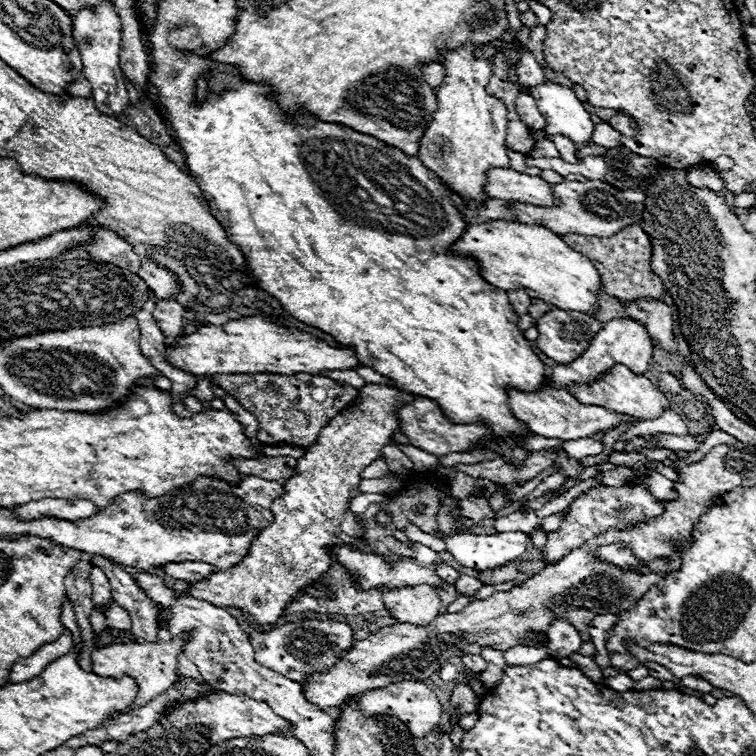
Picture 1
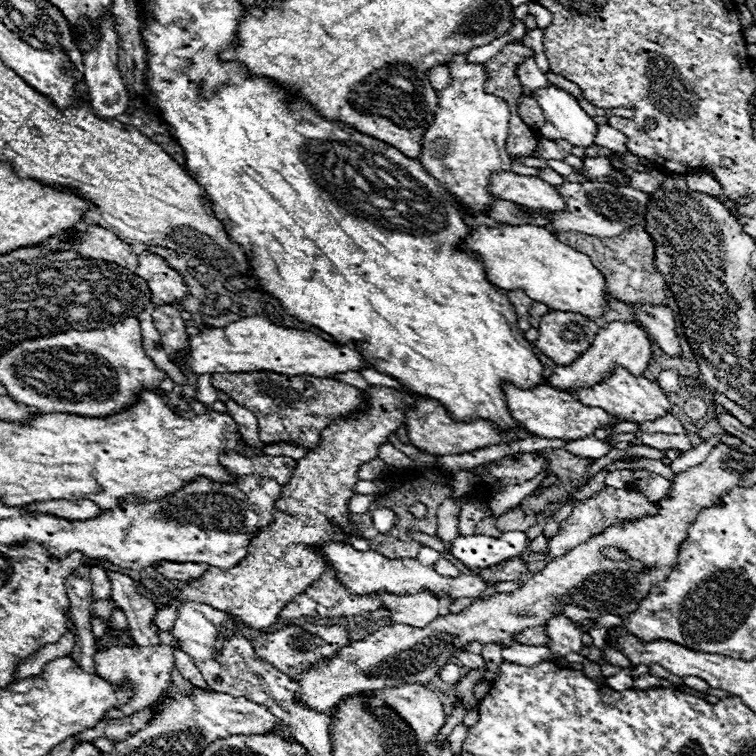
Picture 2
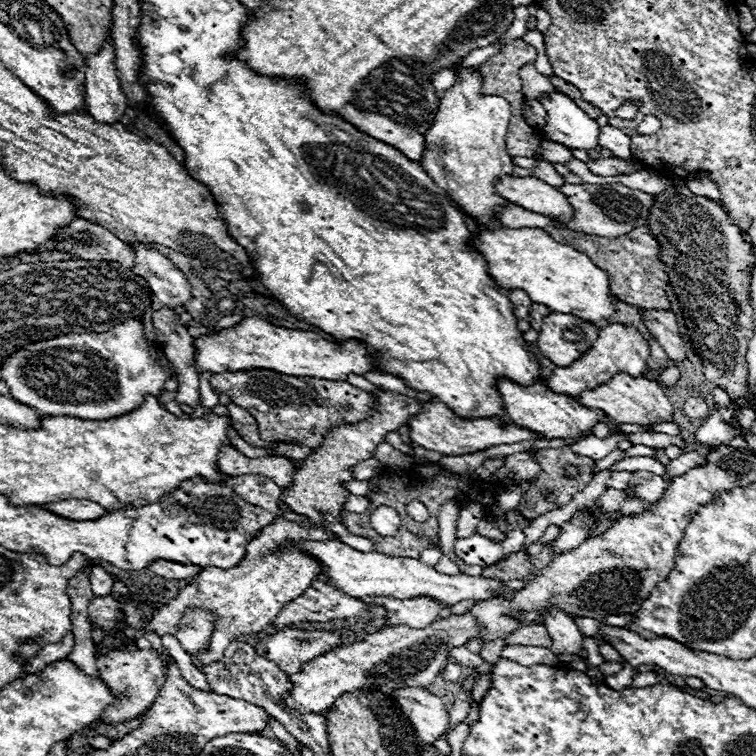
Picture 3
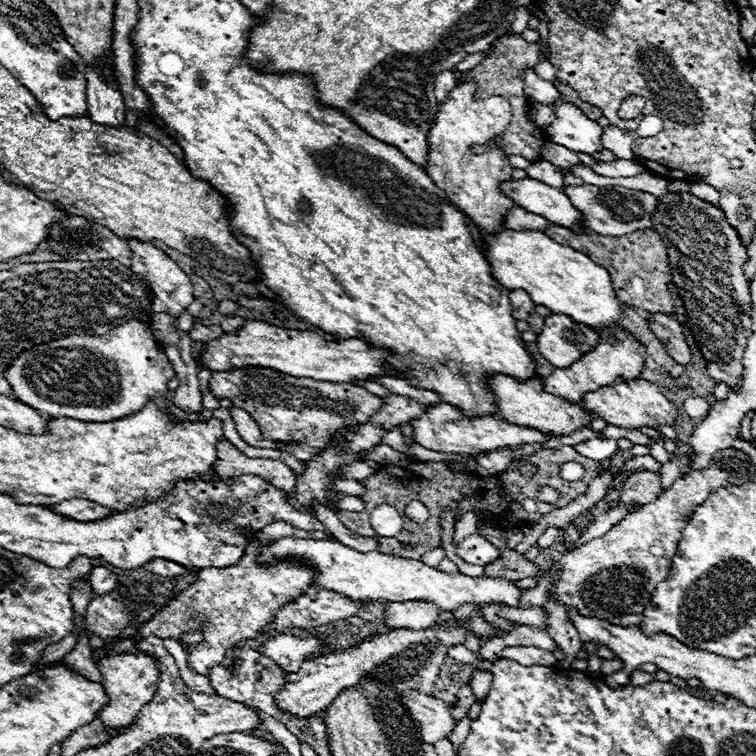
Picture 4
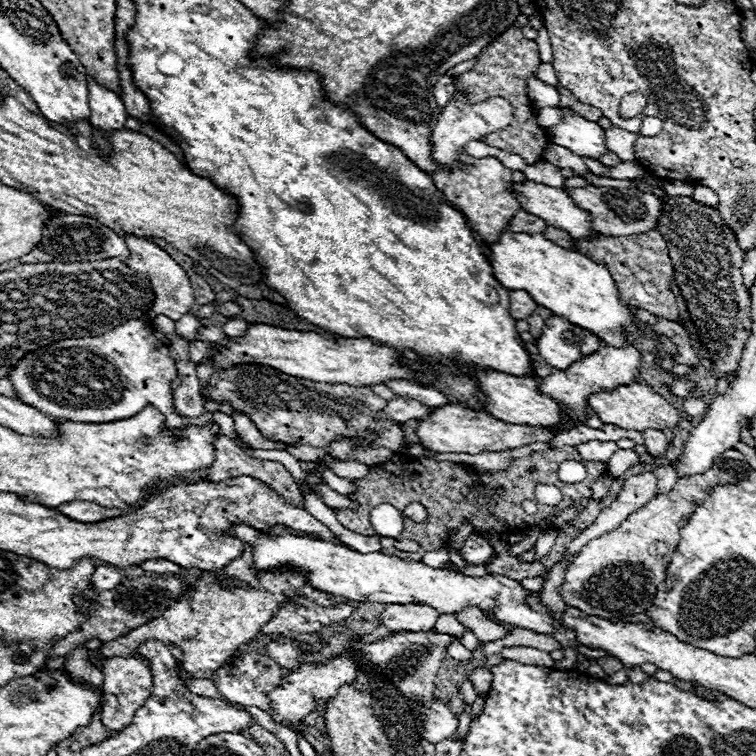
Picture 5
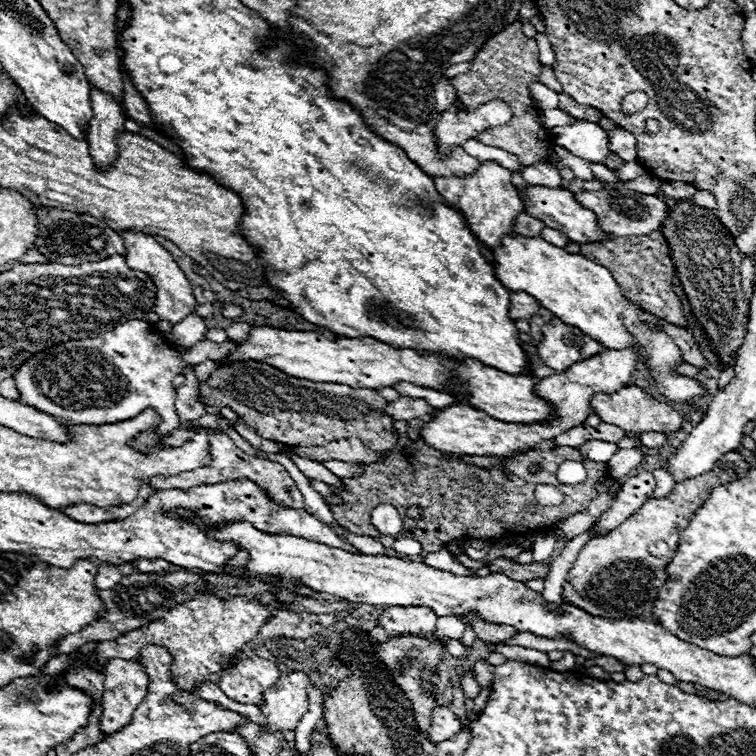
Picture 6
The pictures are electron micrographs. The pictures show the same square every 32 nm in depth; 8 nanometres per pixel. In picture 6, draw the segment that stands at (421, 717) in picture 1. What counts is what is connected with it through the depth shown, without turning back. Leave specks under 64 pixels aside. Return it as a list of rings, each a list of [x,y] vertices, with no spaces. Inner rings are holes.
[[[434,708],[432,712],[432,728],[430,728],[430,738],[434,742],[450,740],[462,732],[460,718],[448,710],[448,708]]]

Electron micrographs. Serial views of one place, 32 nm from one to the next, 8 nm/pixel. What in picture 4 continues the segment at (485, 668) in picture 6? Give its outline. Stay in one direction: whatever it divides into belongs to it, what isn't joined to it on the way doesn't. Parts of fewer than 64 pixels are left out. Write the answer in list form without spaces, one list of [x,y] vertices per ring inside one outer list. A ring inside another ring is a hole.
[[[474,670],[472,678],[470,678],[470,684],[472,684],[472,692],[478,700],[486,698],[486,694],[490,692],[490,686],[492,686],[492,674],[486,672],[486,670]]]

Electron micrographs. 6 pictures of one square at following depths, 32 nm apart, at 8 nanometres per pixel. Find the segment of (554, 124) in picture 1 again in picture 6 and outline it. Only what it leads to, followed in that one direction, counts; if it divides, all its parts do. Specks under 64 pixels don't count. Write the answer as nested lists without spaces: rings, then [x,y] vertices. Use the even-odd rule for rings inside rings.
[[[578,122],[572,126],[556,126],[548,130],[554,144],[566,148],[586,162],[604,164],[606,156],[612,154],[608,134],[594,122]]]

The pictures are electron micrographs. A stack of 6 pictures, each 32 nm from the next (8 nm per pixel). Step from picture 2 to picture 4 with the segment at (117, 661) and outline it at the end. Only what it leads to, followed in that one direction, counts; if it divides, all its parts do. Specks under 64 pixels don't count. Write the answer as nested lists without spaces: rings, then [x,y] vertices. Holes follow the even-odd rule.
[[[142,652],[114,654],[114,656],[98,660],[98,670],[102,672],[102,678],[104,678],[102,684],[104,684],[104,690],[110,698],[110,702],[100,712],[100,720],[108,728],[128,726],[134,720],[134,716],[138,714],[138,710],[146,702],[150,702],[152,696],[154,696],[154,686],[156,686],[156,680],[158,680],[154,660],[146,654],[142,654]]]

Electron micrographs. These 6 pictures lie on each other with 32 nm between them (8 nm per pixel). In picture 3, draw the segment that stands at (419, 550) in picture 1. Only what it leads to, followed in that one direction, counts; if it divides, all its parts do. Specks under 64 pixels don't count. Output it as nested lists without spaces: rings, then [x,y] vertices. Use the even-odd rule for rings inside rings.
[[[430,548],[430,550],[424,550],[424,552],[420,554],[420,562],[422,562],[422,564],[428,564],[428,566],[436,566],[442,556],[444,556],[444,554],[442,554],[440,548]]]

